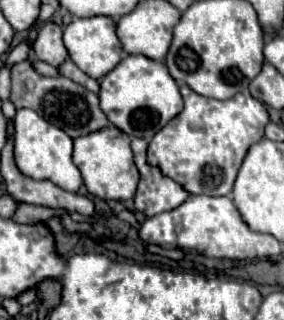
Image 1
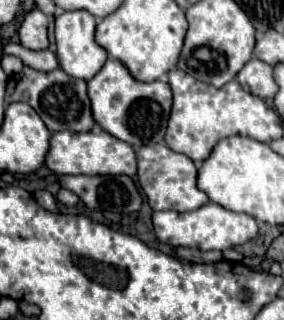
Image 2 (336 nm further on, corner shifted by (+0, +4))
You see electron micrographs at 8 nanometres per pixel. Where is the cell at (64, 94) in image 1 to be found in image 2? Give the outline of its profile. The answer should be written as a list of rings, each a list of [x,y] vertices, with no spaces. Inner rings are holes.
[[[24,67],[20,73],[16,73],[8,79],[6,103],[14,103],[14,101],[28,103],[40,115],[40,119],[52,133],[56,133],[56,131],[90,131],[94,127],[90,97],[86,93],[86,81],[66,75],[62,69],[42,73],[42,71]]]

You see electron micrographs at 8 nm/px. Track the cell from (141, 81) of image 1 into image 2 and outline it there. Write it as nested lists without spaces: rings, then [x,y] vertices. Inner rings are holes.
[[[108,59],[104,67],[88,81],[88,95],[96,123],[116,139],[126,141],[132,147],[164,141],[166,123],[172,109],[172,91],[166,81],[138,81],[124,63],[118,59]]]

